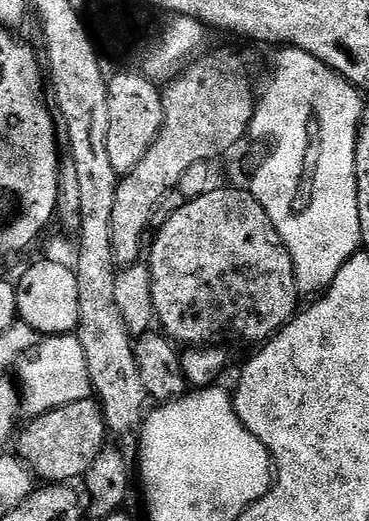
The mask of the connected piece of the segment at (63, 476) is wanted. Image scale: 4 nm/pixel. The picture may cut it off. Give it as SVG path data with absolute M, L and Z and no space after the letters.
M86 399L67 403L58 409L52 409L44 413L42 417L34 417L28 422L29 426L21 433L21 438L17 441L16 456L20 457L33 472L34 478L43 480L45 483L73 483L77 477L84 478L85 472L95 463L97 456L102 449L106 448L107 430L105 428L105 417L101 414L100 404L96 400Z

